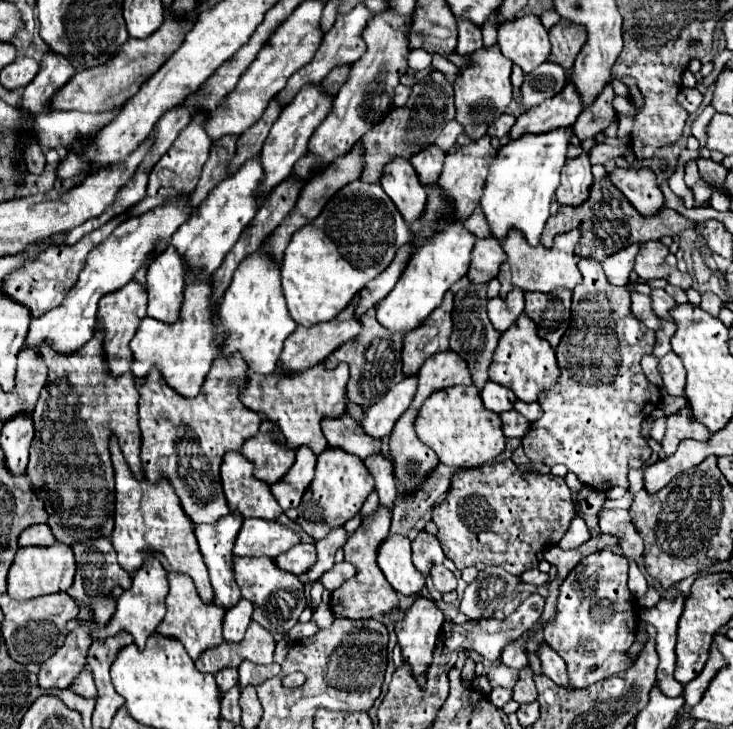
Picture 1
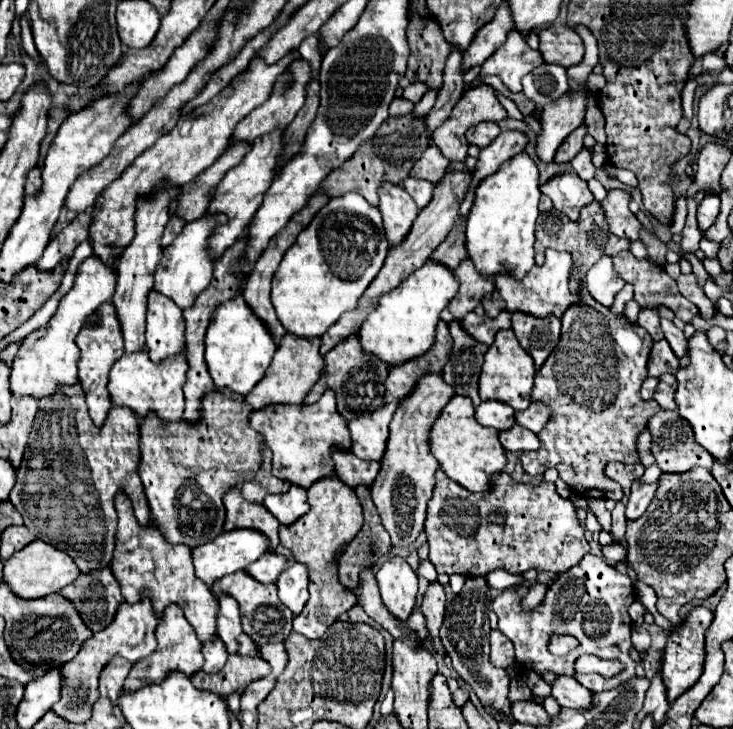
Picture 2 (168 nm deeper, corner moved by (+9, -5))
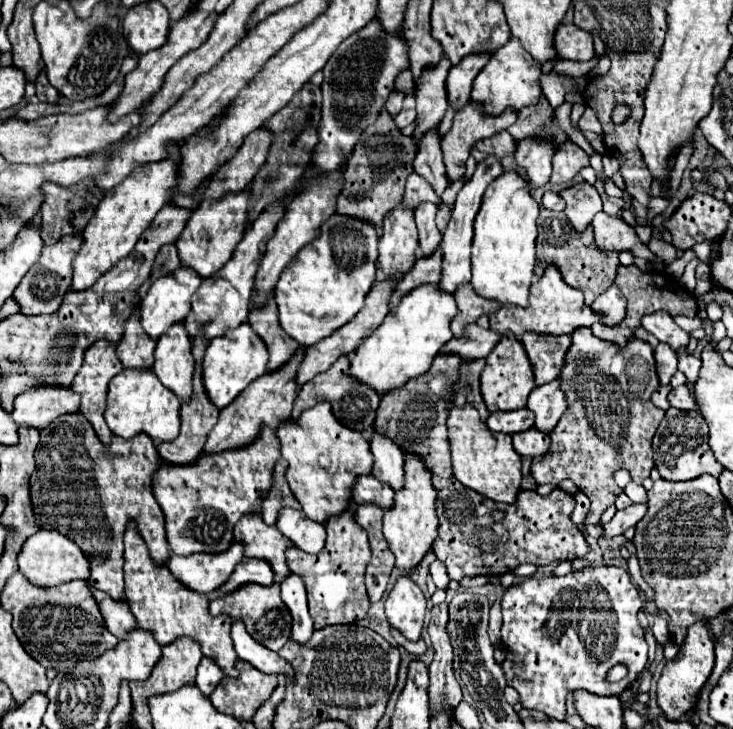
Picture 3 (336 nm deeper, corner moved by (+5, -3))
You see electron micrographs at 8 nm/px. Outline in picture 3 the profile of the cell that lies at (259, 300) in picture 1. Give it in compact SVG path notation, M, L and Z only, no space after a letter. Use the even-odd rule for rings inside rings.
M243 322L237 328L227 330L223 336L213 338L203 358L203 382L211 402L219 408L225 408L227 404L231 404L233 398L249 386L249 382L253 382L255 378L267 372L267 362L269 362L267 346L255 334L249 322Z

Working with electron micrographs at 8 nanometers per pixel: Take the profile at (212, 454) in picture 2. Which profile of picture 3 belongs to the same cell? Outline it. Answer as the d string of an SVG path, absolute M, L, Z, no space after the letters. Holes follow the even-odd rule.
M261 426L259 436L243 448L205 454L205 456L199 456L195 462L183 464L183 466L161 460L161 466L153 474L151 488L157 504L165 514L165 530L167 530L167 542L171 546L171 552L181 556L195 554L195 552L211 552L211 554L225 552L225 548L229 548L233 540L233 526L237 518L241 518L241 514L247 514L247 512L259 512L261 498L265 496L265 490L271 488L273 466L279 458L281 458L281 452L279 452L279 440L275 432L269 426Z

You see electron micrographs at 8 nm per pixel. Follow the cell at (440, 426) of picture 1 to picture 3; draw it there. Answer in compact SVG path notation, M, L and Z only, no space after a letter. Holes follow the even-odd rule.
M465 404L461 408L453 406L449 410L447 430L449 430L449 446L451 446L455 478L463 486L473 488L485 498L505 504L515 502L515 496L521 490L521 456L513 450L511 436L493 434L471 404Z

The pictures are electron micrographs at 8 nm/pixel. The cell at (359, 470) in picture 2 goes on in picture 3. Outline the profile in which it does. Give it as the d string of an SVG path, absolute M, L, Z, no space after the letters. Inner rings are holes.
M365 474L359 476L353 484L353 492L351 492L351 502L353 504L361 504L361 502L373 502L381 508L389 508L393 502L393 490L383 484L381 480L377 480L373 474Z

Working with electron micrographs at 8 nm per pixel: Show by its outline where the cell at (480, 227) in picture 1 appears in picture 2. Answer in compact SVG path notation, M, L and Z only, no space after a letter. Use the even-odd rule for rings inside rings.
M457 222L455 228L449 232L449 236L435 248L435 252L431 254L431 260L437 260L439 264L445 264L451 270L455 270L463 258L467 258L465 232L463 232L463 224Z

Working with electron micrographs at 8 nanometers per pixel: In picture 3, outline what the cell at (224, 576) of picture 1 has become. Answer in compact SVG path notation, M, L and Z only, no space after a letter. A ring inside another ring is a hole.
M239 620L233 622L233 628L231 628L231 638L235 642L235 652L241 660L253 664L255 668L259 668L261 672L267 672L267 674L293 674L289 670L289 664L273 650L261 646L259 642L255 642L249 632L245 630L245 624Z

